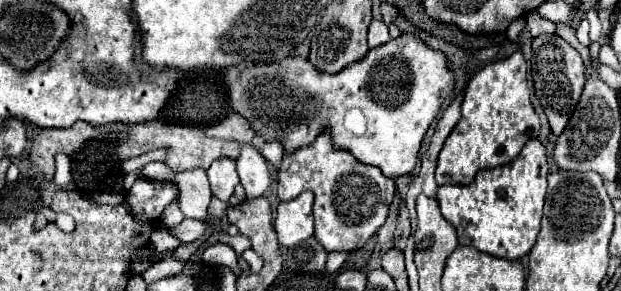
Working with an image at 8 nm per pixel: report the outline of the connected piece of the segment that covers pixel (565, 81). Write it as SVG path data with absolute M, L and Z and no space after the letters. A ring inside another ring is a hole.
M541 35L533 39L533 59L531 59L531 75L535 83L535 95L547 113L553 135L561 135L565 129L575 105L581 97L585 85L585 67L581 55L561 37L557 35Z

